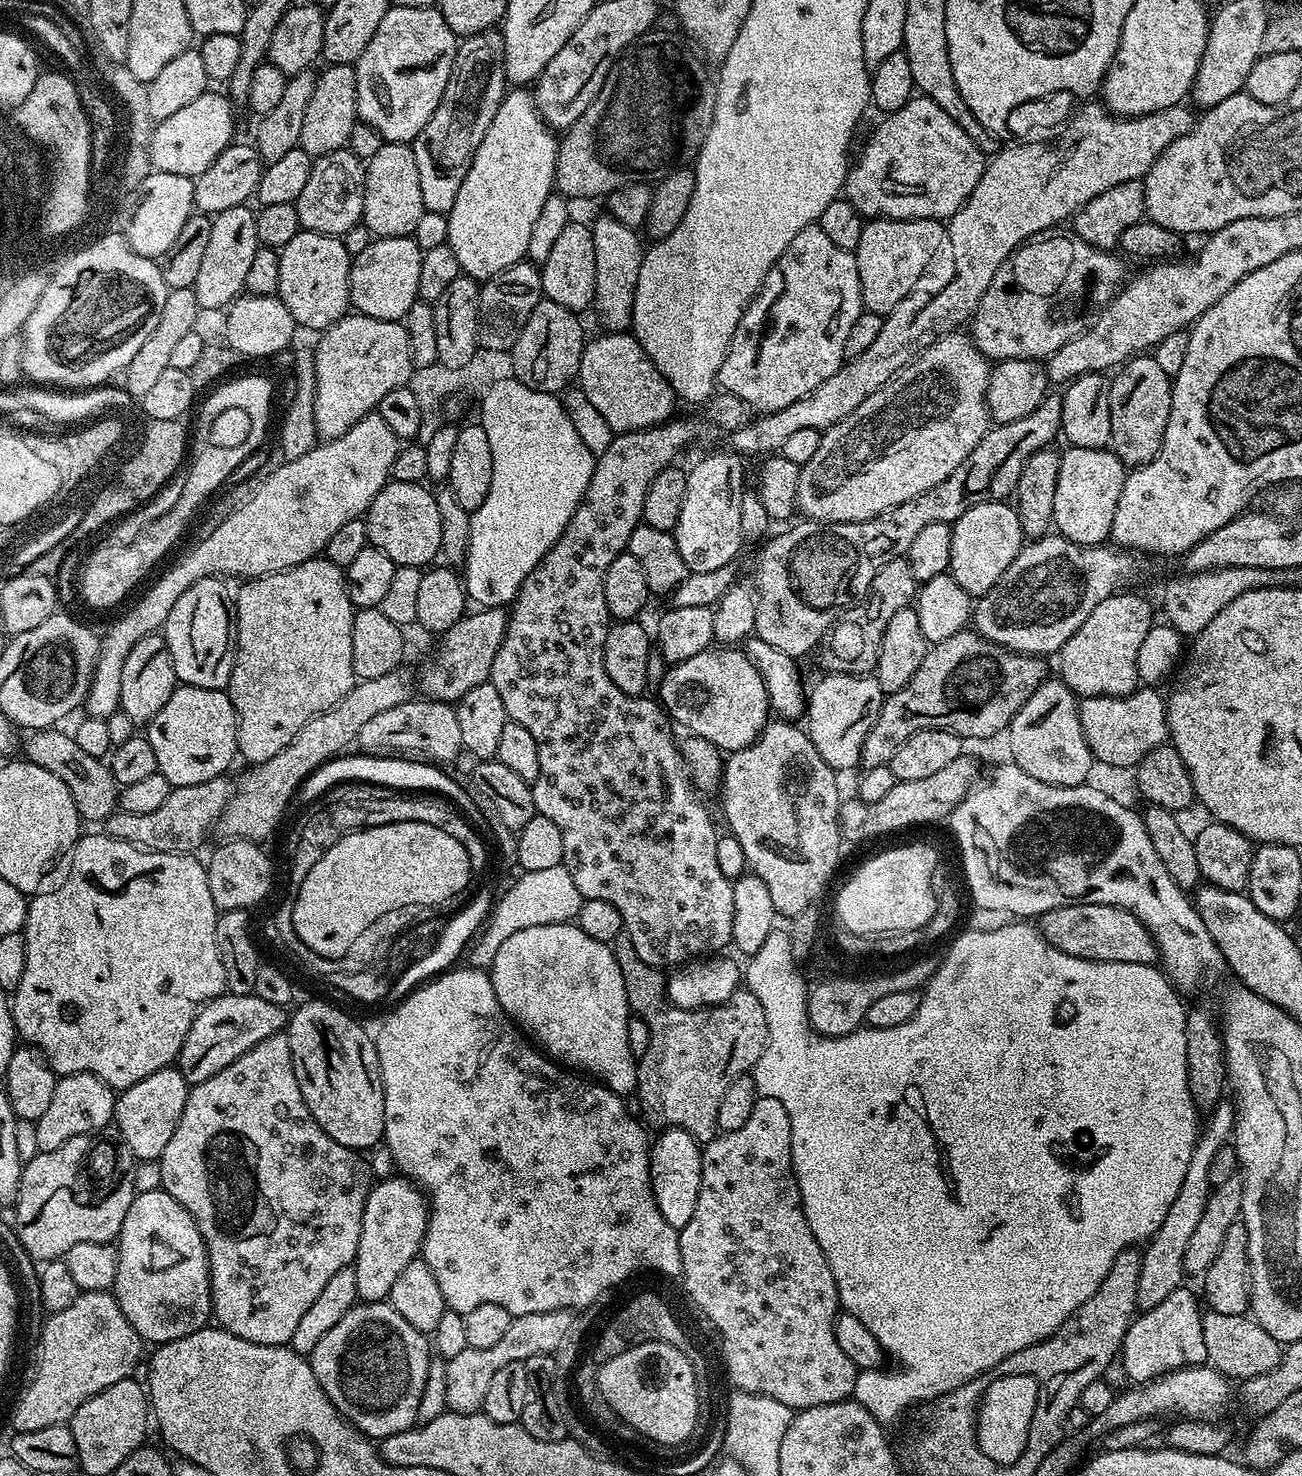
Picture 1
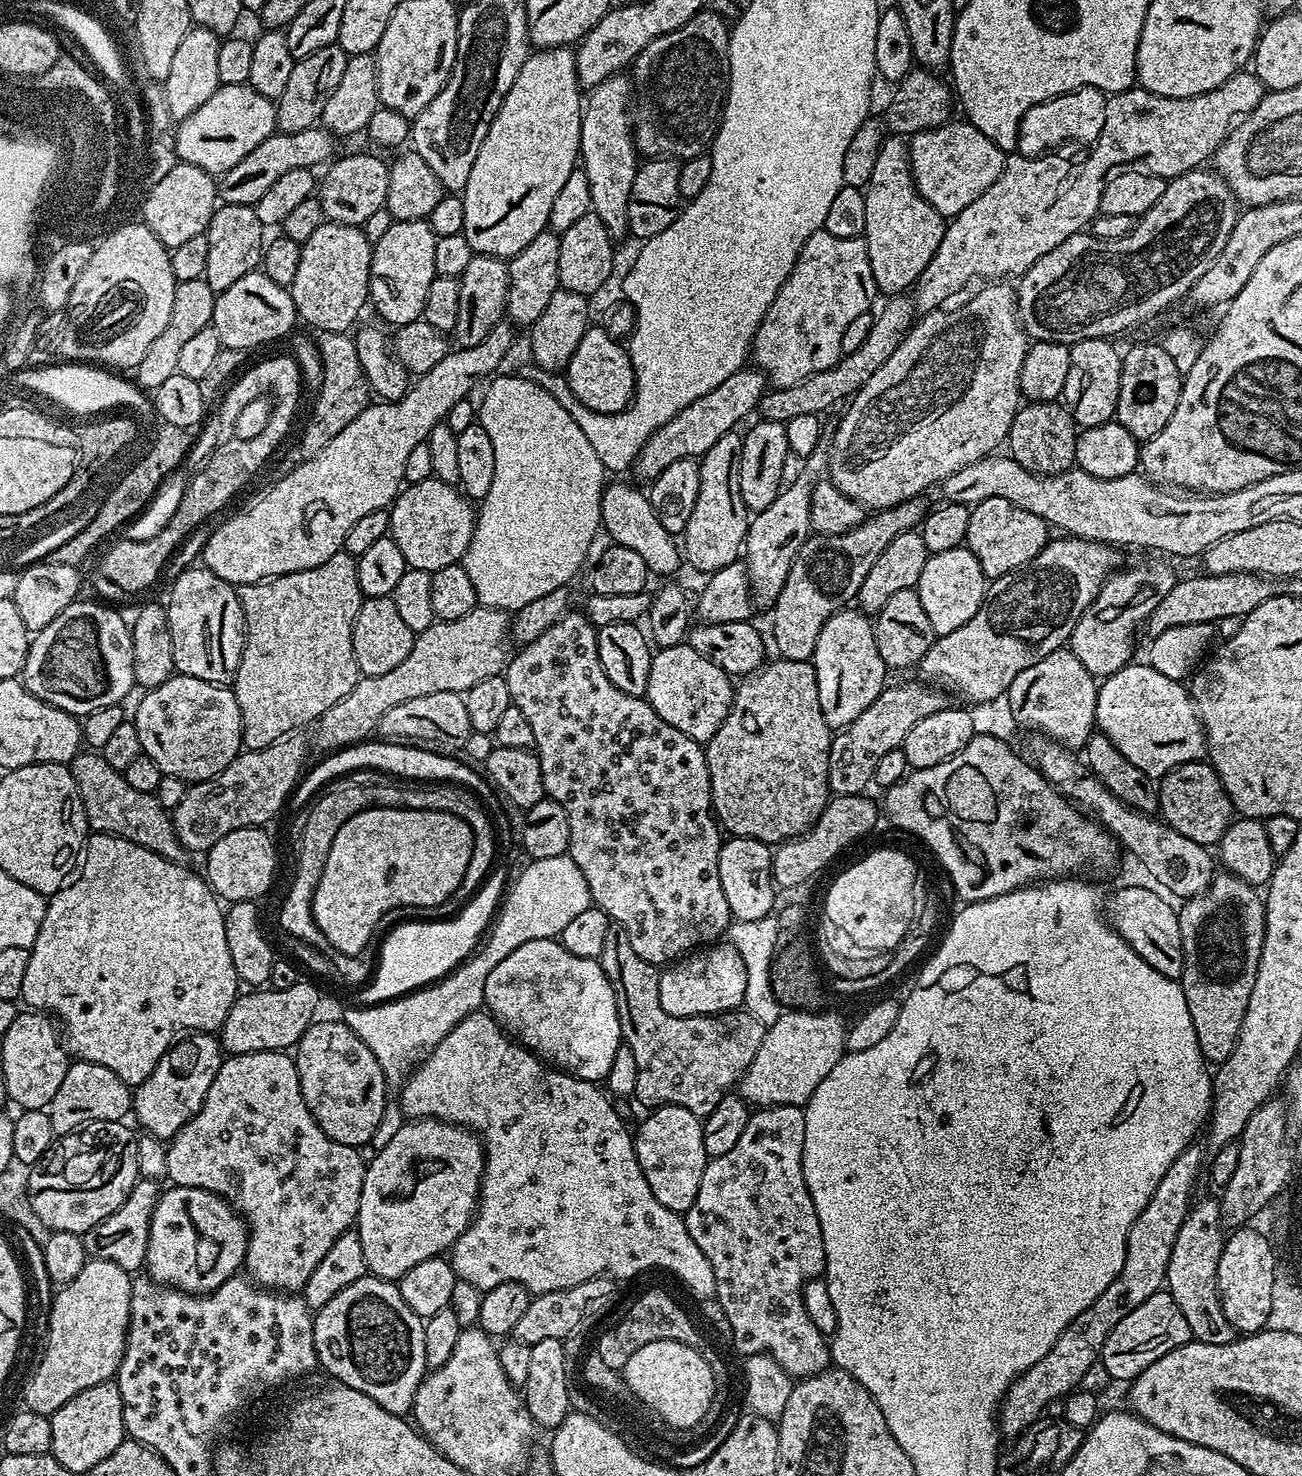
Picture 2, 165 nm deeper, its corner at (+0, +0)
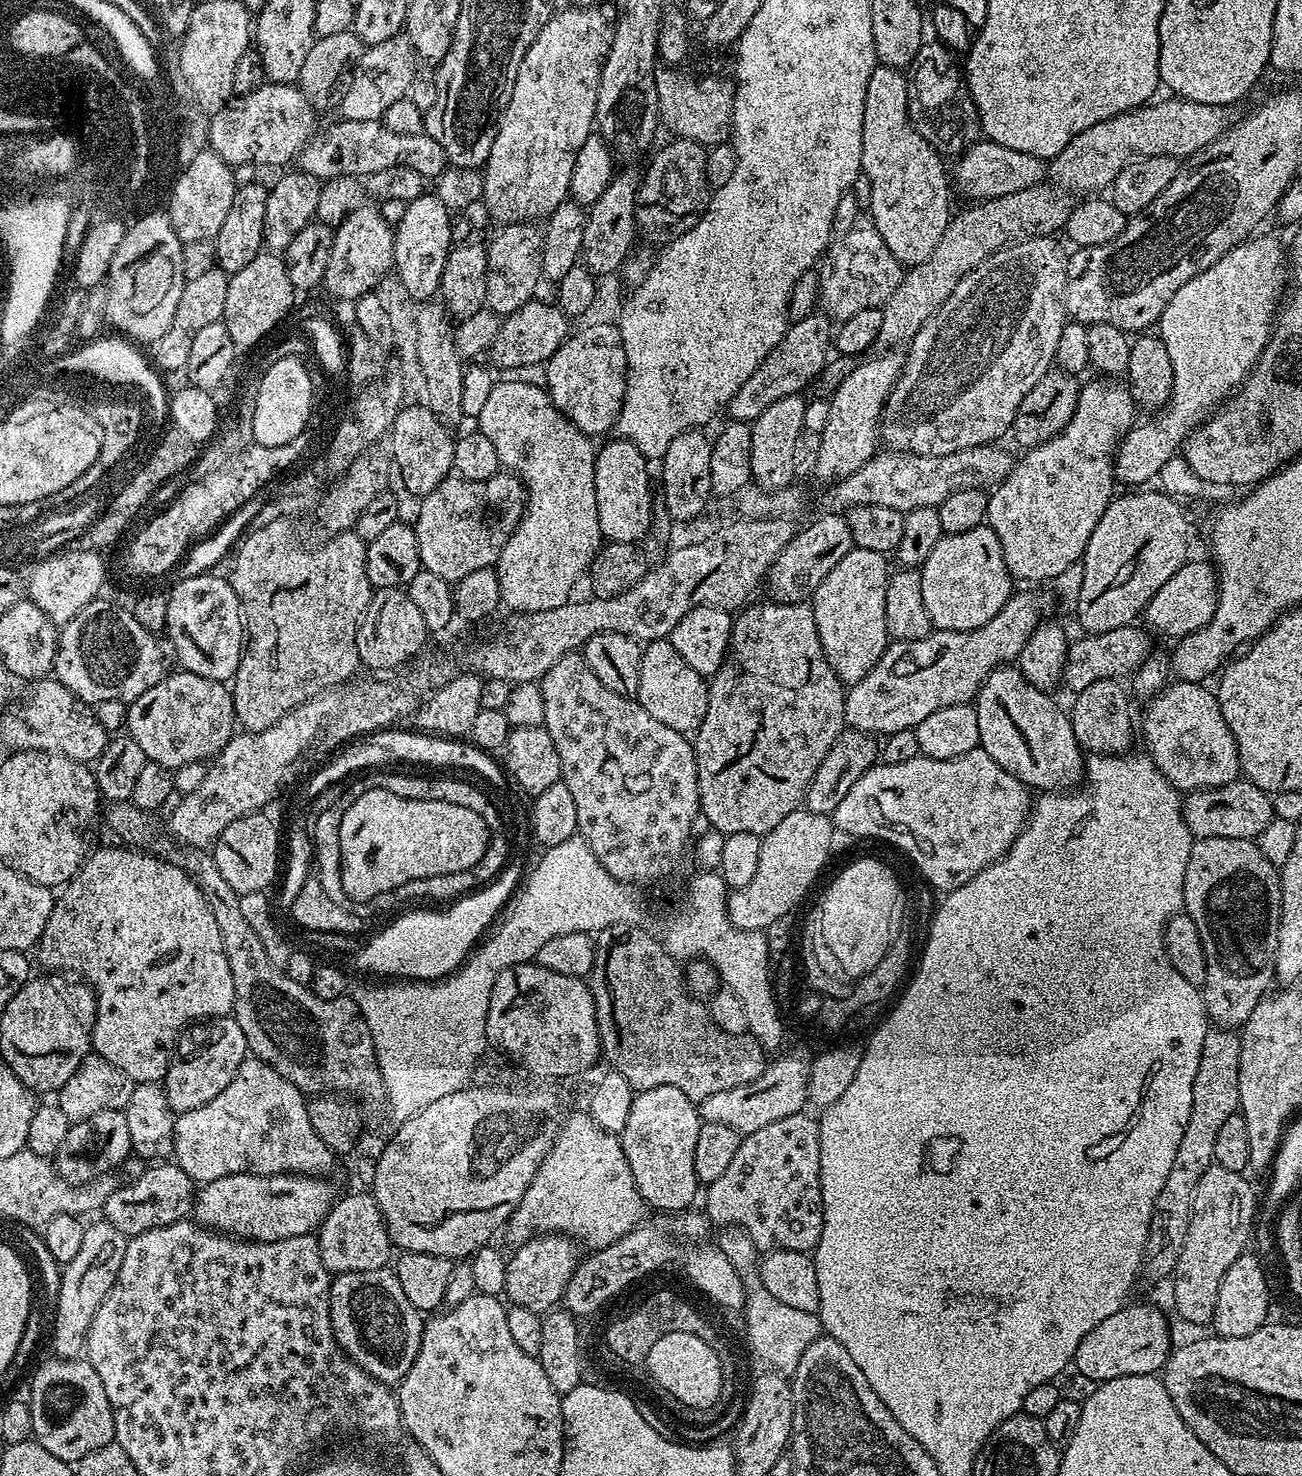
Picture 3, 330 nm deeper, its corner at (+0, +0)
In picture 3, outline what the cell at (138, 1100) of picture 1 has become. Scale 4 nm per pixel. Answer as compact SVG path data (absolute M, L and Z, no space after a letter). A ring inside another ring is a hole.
M231 1014L218 1016L207 1022L193 1023L183 1033L182 1040L183 1043L179 1045L162 1081L166 1102L177 1114L186 1110L198 1110L198 1106L206 1106L210 1098L222 1094L222 1090L230 1086L230 1078L238 1074L238 1066L242 1066L249 1055L242 1026L238 1026L236 1017Z

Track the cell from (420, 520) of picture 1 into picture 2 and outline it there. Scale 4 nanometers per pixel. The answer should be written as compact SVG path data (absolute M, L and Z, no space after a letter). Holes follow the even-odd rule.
M433 478L408 484L392 501L388 531L410 568L433 573L463 561L476 529L477 515L473 501L457 485Z

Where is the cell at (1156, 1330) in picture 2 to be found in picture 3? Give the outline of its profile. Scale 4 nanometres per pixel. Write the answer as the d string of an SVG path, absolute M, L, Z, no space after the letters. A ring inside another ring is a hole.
M1129 1302L1110 1314L1110 1318L1102 1318L1102 1322L1082 1338L1074 1368L1086 1374L1086 1378L1094 1378L1098 1382L1127 1376L1150 1376L1163 1369L1173 1347L1167 1318L1152 1304Z

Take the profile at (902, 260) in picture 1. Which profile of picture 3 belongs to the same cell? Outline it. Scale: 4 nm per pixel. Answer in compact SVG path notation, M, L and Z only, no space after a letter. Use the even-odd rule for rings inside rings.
M877 66L870 74L870 82L866 82L860 167L868 178L871 227L882 234L882 242L901 266L911 266L930 258L946 230L950 176L944 173L945 161L940 153L922 138L913 117L908 117L909 77L904 75L901 69Z

